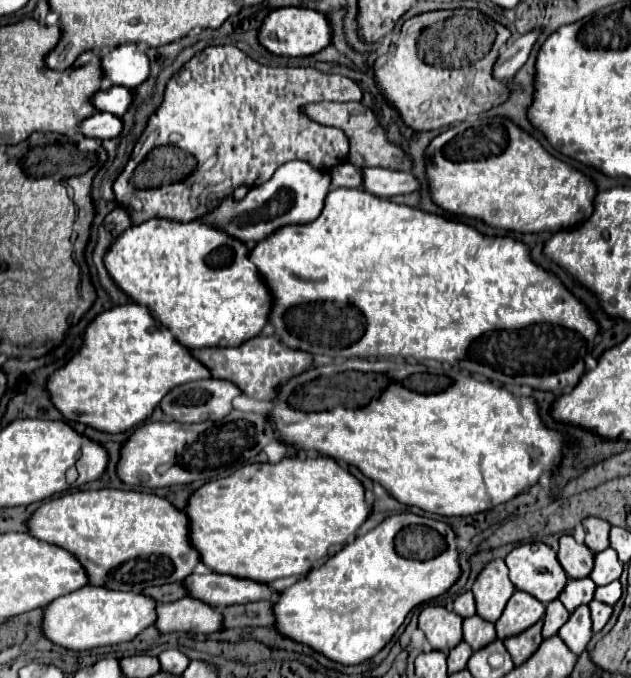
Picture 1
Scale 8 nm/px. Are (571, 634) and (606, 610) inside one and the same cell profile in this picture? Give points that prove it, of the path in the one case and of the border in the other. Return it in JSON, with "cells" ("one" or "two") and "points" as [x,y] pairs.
{"cells":"two","points":[[588,606],[591,611],[591,618],[593,623],[592,629],[594,633]]}

